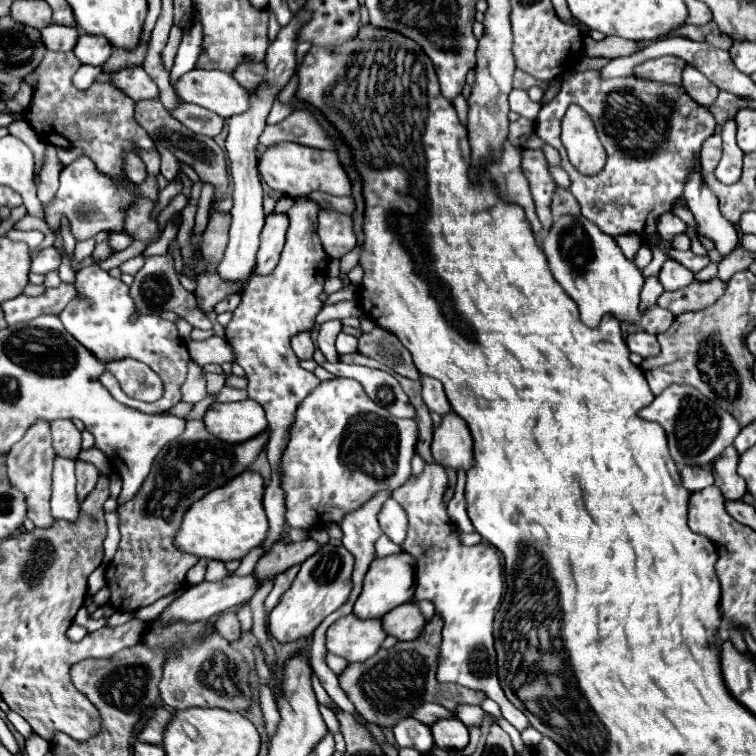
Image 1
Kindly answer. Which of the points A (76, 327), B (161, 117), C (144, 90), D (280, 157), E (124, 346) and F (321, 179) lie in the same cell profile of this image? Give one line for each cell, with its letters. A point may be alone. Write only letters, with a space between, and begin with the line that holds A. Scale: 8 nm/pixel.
A E
B
C
D F

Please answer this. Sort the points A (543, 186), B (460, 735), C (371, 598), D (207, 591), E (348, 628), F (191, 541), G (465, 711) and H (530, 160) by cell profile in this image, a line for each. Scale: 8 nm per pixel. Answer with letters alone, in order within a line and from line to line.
A H
B
C
D
E
F
G

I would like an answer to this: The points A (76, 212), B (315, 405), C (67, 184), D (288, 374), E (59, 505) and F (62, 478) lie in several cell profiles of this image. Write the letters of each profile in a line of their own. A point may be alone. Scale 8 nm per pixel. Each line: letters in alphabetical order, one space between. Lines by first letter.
A C
B
D
E F

